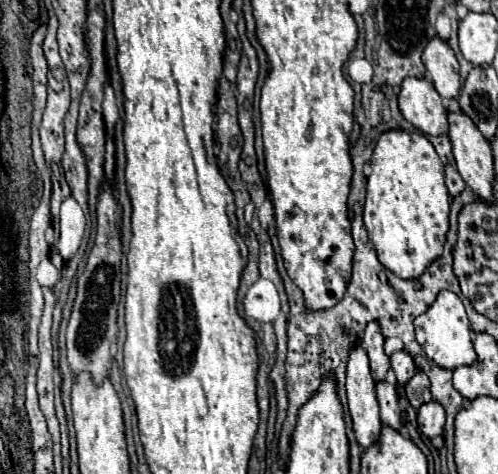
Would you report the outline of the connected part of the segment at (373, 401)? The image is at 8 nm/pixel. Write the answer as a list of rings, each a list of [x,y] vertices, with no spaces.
[[[355,346],[347,364],[347,402],[353,418],[353,430],[357,442],[369,448],[381,434],[379,402],[375,394],[375,380],[369,370],[367,354],[361,346]]]

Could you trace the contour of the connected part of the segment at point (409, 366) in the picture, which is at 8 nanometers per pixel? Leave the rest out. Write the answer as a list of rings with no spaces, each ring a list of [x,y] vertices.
[[[399,350],[391,356],[391,368],[397,376],[397,386],[405,386],[409,382],[409,378],[413,378],[413,374],[417,372],[413,358],[405,350]]]

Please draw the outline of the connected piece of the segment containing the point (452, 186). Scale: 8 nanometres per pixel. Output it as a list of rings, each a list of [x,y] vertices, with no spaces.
[[[447,164],[445,174],[447,174],[447,188],[449,188],[449,194],[451,194],[453,198],[459,196],[459,194],[465,190],[465,182],[463,182],[463,178],[459,176],[457,168],[455,168],[453,164]]]

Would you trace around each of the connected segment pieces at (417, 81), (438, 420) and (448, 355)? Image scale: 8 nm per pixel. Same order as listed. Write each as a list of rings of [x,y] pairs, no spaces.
[[[405,78],[399,92],[403,118],[427,136],[447,134],[447,110],[433,84],[425,78]]]
[[[429,402],[429,404],[423,404],[419,414],[417,414],[417,420],[419,420],[419,428],[421,432],[433,440],[435,436],[441,436],[443,434],[443,426],[445,426],[445,410],[439,402]]]
[[[443,290],[437,296],[435,304],[415,320],[415,338],[421,344],[421,348],[425,350],[427,358],[433,364],[437,364],[439,368],[455,370],[457,366],[471,366],[477,360],[475,348],[471,342],[471,328],[469,328],[469,320],[467,320],[463,302],[457,294],[453,294],[449,290]]]

